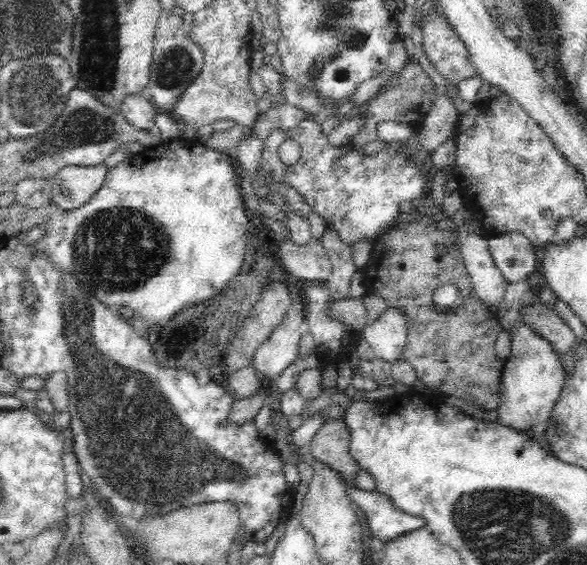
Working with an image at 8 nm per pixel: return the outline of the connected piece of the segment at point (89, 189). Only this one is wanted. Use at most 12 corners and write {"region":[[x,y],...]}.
{"region":[[66,167],[54,179],[52,205],[84,207],[110,169]]}

